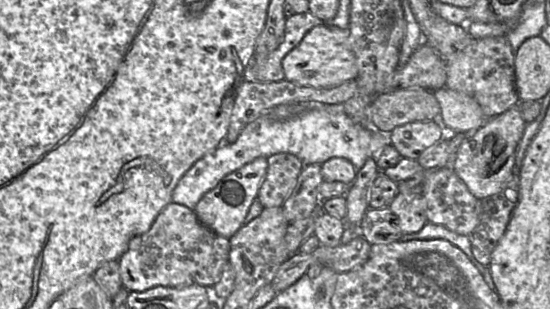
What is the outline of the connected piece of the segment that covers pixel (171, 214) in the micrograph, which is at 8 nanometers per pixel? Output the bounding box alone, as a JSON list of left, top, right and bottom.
[119,202,229,292]

